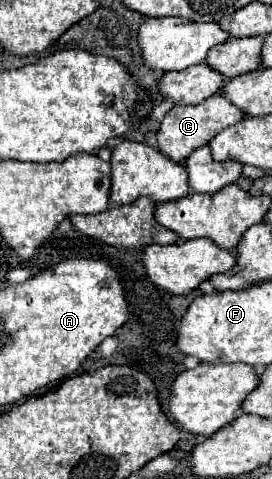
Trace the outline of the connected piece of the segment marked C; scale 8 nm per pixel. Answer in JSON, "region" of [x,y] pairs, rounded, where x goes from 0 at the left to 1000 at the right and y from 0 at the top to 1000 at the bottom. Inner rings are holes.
{"region":[[[787,196],[721,221],[640,221],[610,238],[610,246],[596,251],[596,259],[574,276],[581,313],[640,338],[676,338],[699,326],[699,317],[713,317],[735,305],[757,305],[809,271],[882,255],[890,246],[897,246],[897,238],[853,213],[838,213],[816,196]]]}

